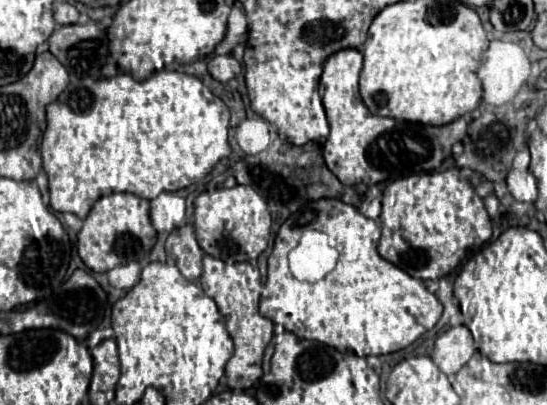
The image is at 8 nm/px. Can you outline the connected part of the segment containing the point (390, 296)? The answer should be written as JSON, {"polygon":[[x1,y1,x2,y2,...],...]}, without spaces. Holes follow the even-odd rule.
{"polygon":[[339,199,311,201,293,213,277,233,273,253,269,255,267,281,261,291,261,315,301,339,325,343,341,353,353,351,359,357,367,357,405,349,437,325,443,305,421,281,377,253,379,237,379,225,361,215,353,205],[305,229,327,233,329,243,339,251,335,271,317,283,297,281,287,267,287,253,297,245]]}

